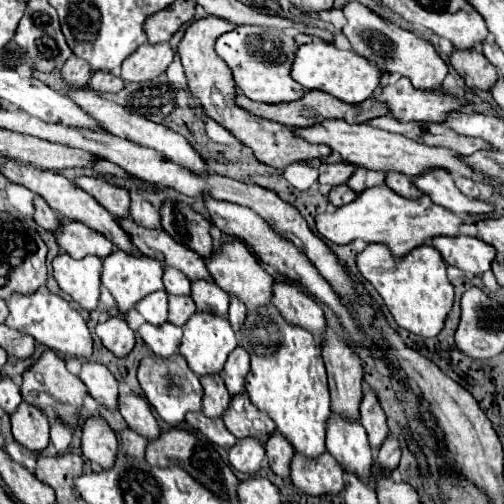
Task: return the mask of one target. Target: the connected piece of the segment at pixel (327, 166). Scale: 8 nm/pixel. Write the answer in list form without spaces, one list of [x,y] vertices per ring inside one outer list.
[[[322,162],[320,164],[320,184],[330,184],[330,186],[338,186],[338,184],[344,184],[348,182],[348,178],[354,174],[354,166],[348,164],[348,162]]]

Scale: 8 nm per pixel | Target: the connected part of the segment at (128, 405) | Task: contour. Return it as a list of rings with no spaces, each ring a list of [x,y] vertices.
[[[136,392],[120,394],[118,396],[118,410],[120,410],[122,418],[126,420],[126,424],[130,428],[134,428],[138,434],[142,434],[144,438],[150,440],[150,438],[160,436],[160,428],[158,428],[158,422],[150,410],[150,404]]]

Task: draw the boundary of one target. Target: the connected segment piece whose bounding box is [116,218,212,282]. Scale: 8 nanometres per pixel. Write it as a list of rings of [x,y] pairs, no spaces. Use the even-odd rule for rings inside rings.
[[[116,218],[116,222],[126,230],[132,244],[140,252],[146,252],[146,256],[154,256],[156,260],[162,262],[162,266],[172,266],[182,270],[190,280],[204,278],[212,282],[210,272],[206,272],[204,258],[198,256],[194,250],[178,244],[168,232],[138,226],[130,218]]]

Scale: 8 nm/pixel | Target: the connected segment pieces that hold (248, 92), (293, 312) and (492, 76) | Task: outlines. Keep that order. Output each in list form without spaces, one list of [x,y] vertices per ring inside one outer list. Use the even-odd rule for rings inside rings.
[[[238,26],[232,32],[222,34],[216,40],[216,52],[230,66],[236,88],[250,100],[262,104],[294,102],[304,96],[304,88],[290,78],[290,68],[296,56],[298,44],[292,36],[282,30],[260,28],[260,26]]]
[[[274,282],[272,304],[290,324],[306,328],[316,336],[322,336],[326,332],[326,320],[320,304],[298,284]]]
[[[480,48],[470,50],[452,50],[450,54],[452,68],[466,80],[466,86],[478,90],[490,90],[498,80],[498,70],[486,60]]]

